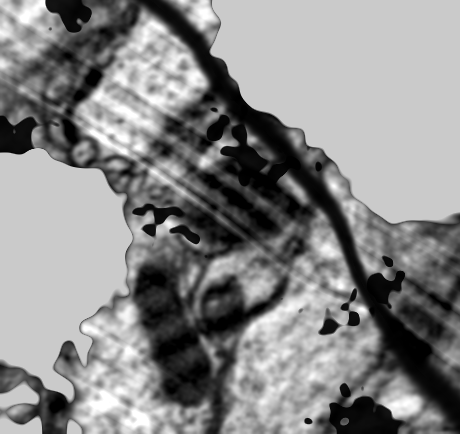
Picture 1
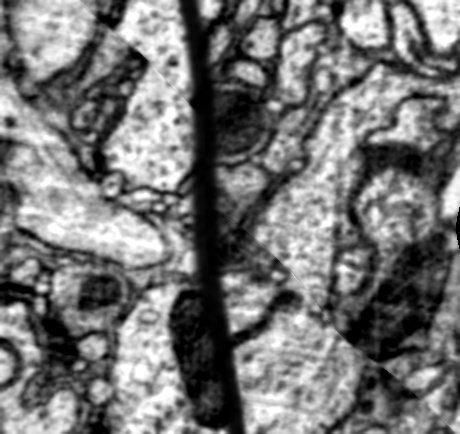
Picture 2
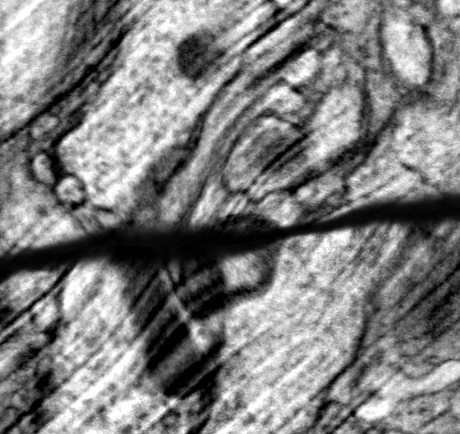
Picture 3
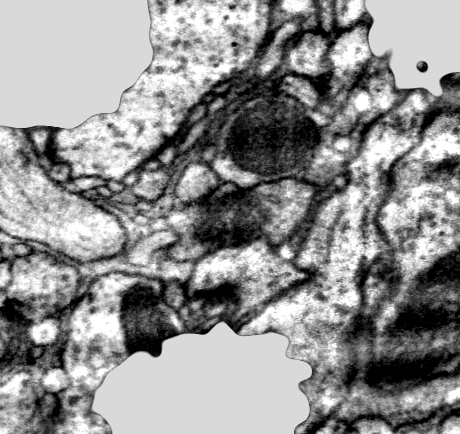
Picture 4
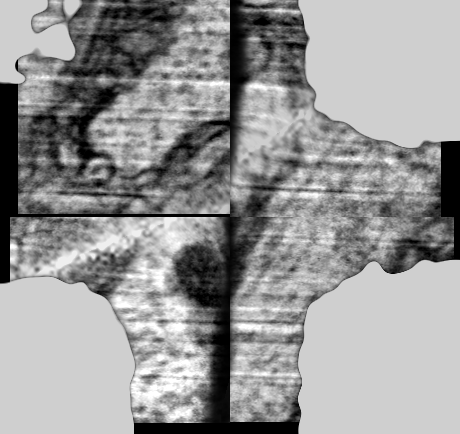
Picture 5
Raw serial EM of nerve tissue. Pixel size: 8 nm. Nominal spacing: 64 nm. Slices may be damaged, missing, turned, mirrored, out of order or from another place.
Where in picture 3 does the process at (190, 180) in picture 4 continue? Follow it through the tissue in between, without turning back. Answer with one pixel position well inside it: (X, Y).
(210, 199)

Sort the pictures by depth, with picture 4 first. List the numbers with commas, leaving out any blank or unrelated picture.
4, 2, 1, 3, 5

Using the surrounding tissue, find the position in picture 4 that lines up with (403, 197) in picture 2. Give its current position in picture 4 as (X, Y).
(439, 213)

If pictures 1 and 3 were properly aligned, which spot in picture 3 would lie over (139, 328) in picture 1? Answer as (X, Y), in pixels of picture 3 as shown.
(118, 297)

